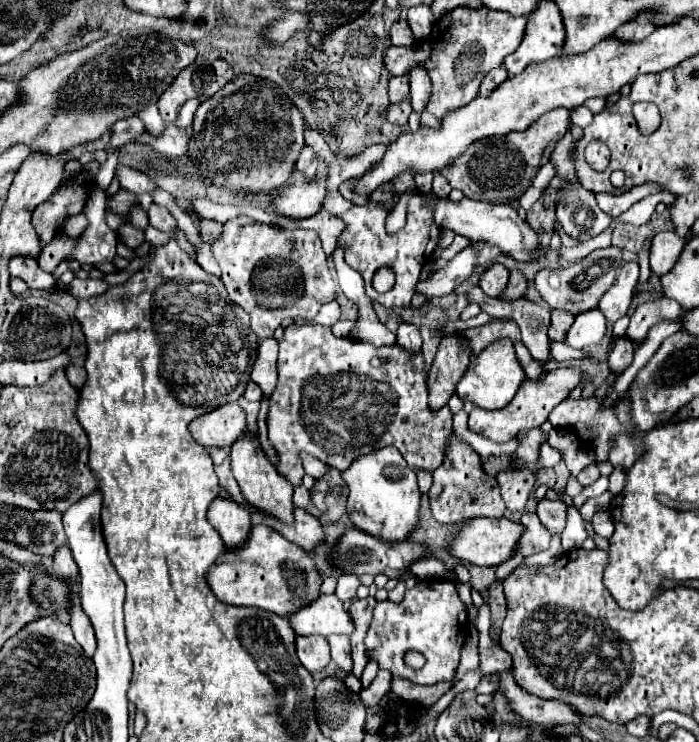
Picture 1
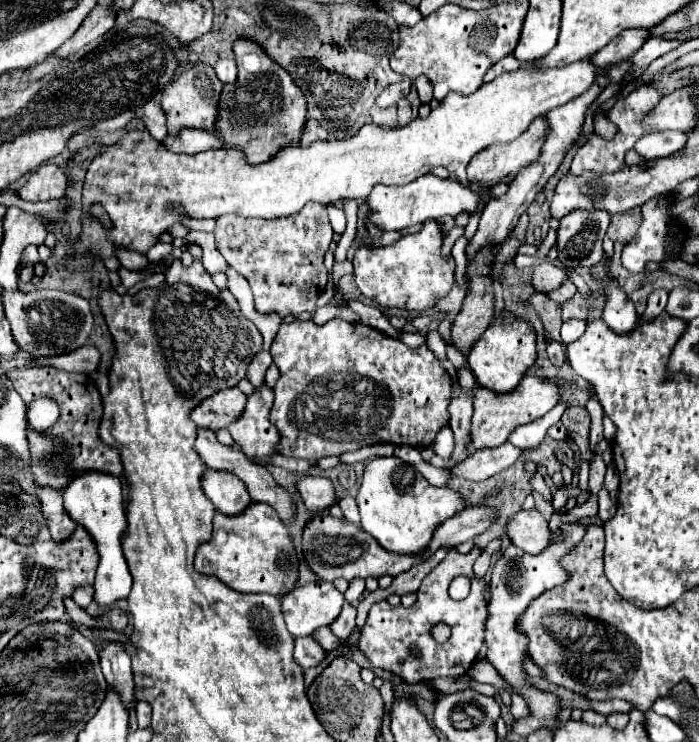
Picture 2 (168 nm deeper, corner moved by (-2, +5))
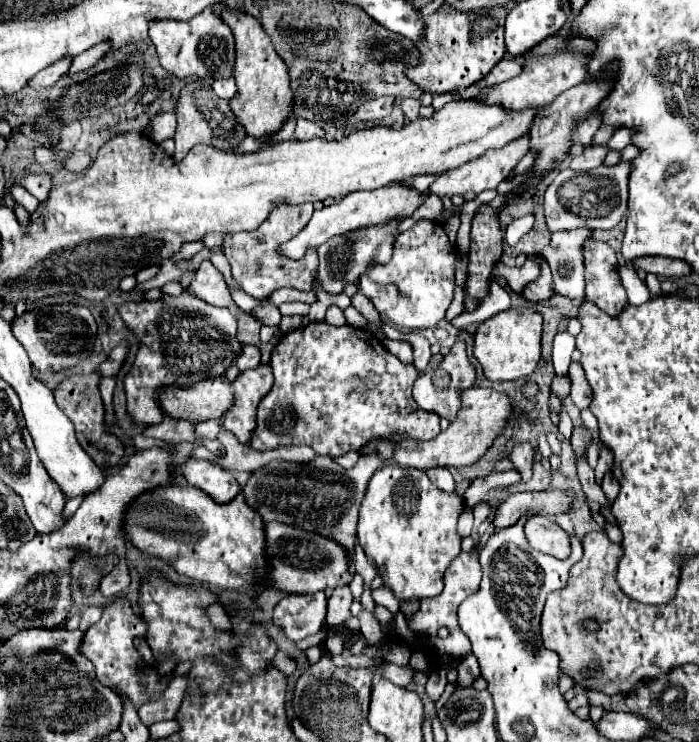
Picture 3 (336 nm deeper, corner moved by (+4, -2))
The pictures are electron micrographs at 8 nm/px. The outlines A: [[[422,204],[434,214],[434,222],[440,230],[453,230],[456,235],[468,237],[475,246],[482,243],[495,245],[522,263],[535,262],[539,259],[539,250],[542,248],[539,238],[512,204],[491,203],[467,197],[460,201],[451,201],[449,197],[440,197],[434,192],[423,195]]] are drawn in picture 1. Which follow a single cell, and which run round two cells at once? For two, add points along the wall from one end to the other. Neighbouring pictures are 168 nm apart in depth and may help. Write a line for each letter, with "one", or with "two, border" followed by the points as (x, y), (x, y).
A: one

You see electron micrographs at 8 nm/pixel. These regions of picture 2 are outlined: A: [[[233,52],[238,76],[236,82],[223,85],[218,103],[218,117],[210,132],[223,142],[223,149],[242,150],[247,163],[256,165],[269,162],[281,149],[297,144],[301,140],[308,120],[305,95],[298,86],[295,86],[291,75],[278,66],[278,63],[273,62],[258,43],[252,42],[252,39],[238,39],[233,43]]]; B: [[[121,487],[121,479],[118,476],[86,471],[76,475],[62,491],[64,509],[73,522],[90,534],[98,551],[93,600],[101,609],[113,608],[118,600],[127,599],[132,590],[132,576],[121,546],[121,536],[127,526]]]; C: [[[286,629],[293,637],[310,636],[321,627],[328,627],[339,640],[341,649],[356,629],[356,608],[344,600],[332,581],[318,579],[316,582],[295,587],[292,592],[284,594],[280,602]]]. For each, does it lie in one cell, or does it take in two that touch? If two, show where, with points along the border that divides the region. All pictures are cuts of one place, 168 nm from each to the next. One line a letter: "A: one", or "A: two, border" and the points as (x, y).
A: one
B: one
C: two, border (345, 601), (338, 616), (327, 626)

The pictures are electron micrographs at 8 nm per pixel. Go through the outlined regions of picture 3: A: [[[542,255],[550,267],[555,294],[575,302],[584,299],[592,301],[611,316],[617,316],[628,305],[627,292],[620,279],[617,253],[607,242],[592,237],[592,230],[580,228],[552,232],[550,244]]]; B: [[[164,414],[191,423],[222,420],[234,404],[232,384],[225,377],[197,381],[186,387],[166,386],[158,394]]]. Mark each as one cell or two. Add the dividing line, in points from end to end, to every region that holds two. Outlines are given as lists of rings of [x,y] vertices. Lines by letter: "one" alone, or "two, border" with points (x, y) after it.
A: two, border (591, 235), (585, 241), (582, 248), (585, 298)
B: one

